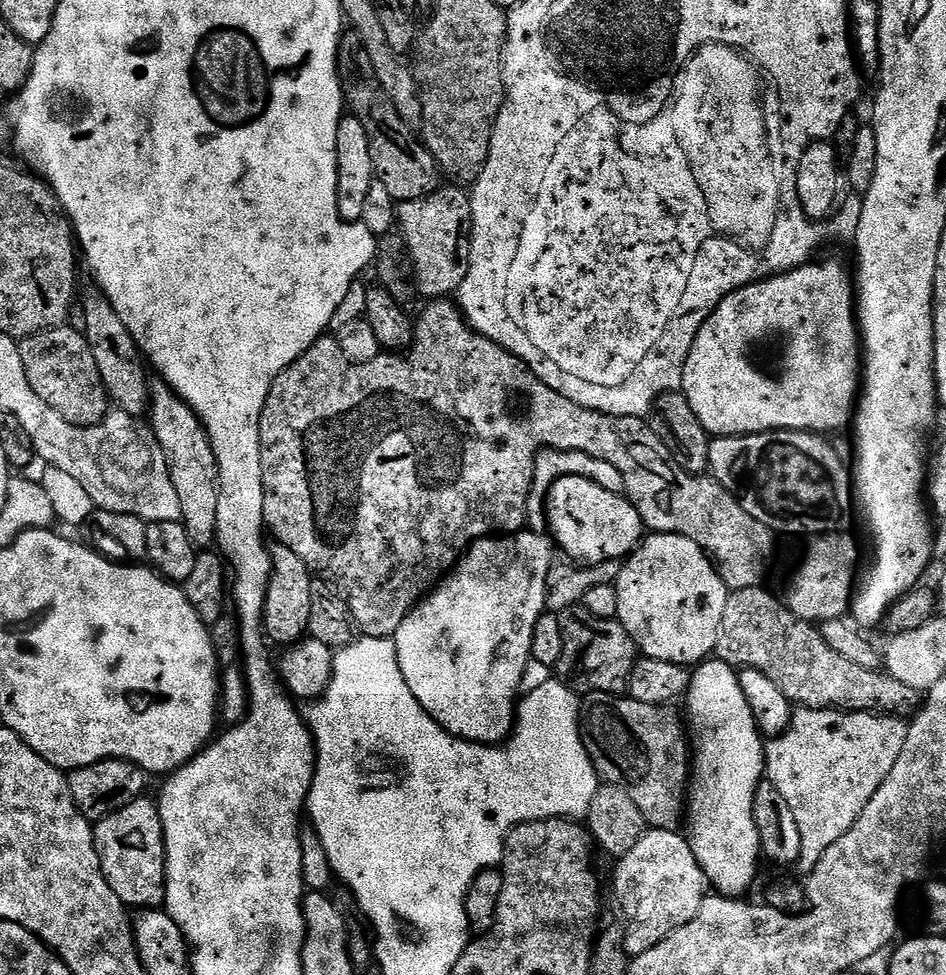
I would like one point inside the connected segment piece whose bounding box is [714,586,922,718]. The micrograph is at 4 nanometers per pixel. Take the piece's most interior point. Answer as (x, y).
(757, 631)

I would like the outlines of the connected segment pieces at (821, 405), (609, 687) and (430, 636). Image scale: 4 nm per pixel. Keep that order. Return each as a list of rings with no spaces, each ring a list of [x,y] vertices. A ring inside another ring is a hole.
[[[824,260],[821,264],[809,262],[789,272],[769,275],[768,280],[737,286],[729,296],[723,297],[719,306],[709,312],[708,320],[698,330],[690,354],[684,363],[683,393],[690,402],[698,422],[713,437],[755,436],[757,432],[815,432],[829,434],[839,428],[849,427],[858,404],[858,389],[862,384],[862,341],[856,323],[854,284],[850,272],[836,260]]]
[[[619,619],[596,620],[596,636],[580,624],[568,624],[564,629],[562,658],[554,672],[577,694],[624,694],[628,679],[638,659],[638,649]]]
[[[528,531],[476,541],[456,567],[408,613],[394,637],[398,666],[410,694],[418,698],[434,722],[460,740],[499,746],[512,734],[518,707],[516,691],[532,660],[532,631],[536,625],[533,613],[524,612],[523,604],[532,588],[520,577],[520,564],[536,564],[537,585],[542,586],[554,560],[553,541],[545,533],[544,537],[540,532]]]

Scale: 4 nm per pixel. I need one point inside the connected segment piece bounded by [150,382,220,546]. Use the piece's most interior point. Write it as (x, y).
(191, 460)

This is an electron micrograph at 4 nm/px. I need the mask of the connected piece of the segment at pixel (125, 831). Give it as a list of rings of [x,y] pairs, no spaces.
[[[148,798],[130,802],[122,810],[110,814],[95,825],[94,835],[100,865],[110,890],[118,894],[125,906],[132,910],[156,910],[164,902],[164,827],[159,807]]]

